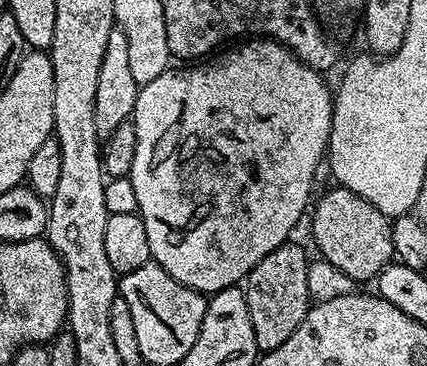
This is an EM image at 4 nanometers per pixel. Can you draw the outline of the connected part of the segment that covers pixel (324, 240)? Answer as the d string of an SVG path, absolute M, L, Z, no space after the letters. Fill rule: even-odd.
M341 187L333 188L313 202L310 233L314 236L314 245L322 252L319 253L321 260L332 263L332 267L340 267L354 282L373 282L378 272L395 260L391 218L376 211L368 199L360 199L360 195Z

